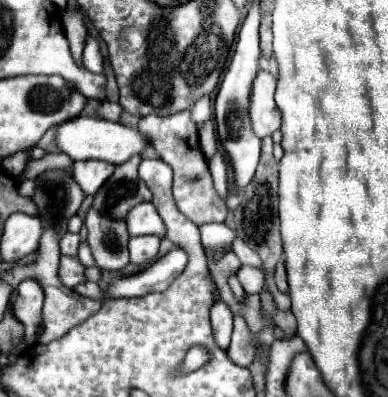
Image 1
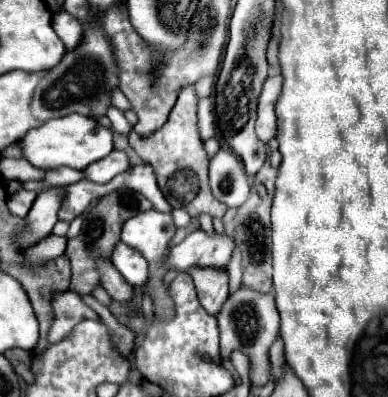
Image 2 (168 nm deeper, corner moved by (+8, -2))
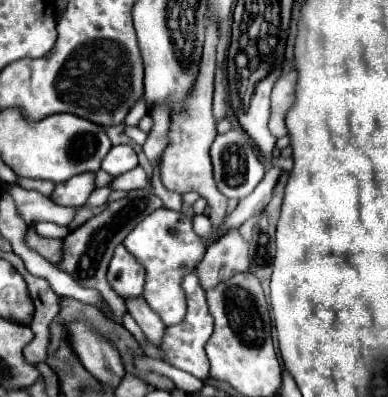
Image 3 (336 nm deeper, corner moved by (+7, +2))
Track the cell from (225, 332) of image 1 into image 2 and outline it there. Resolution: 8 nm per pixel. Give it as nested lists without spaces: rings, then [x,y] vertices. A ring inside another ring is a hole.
[[[190,268],[188,274],[194,280],[200,304],[206,312],[216,316],[228,298],[228,270],[220,272],[218,268]]]

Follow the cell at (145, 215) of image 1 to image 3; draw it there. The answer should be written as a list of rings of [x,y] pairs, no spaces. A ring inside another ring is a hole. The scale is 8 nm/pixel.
[[[159,208],[153,214],[149,214],[145,220],[141,220],[133,232],[125,238],[125,248],[145,266],[145,290],[143,298],[147,304],[157,312],[165,326],[173,326],[185,318],[185,292],[181,288],[181,280],[185,274],[193,272],[195,264],[205,254],[205,246],[201,246],[201,240],[197,240],[197,234],[193,232],[191,220],[185,218],[181,212]]]

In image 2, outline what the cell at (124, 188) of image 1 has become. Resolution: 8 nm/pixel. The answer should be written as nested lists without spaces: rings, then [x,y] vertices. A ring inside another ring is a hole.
[[[120,190],[120,192],[112,192],[112,194],[104,196],[92,208],[92,212],[86,214],[86,222],[82,226],[82,232],[74,240],[68,240],[68,248],[66,248],[66,254],[68,254],[70,264],[72,264],[70,290],[84,296],[84,294],[92,294],[100,286],[100,272],[96,272],[96,260],[100,260],[100,258],[110,260],[114,246],[120,242],[122,224],[128,218],[132,218],[140,212],[146,212],[150,208],[152,208],[152,204],[142,194],[132,192],[132,190]]]

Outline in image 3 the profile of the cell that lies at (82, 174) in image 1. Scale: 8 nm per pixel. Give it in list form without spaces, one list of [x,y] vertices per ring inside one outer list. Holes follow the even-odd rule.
[[[127,144],[113,146],[101,162],[101,170],[105,170],[111,176],[121,176],[123,172],[129,172],[135,166],[137,166],[137,154]]]

